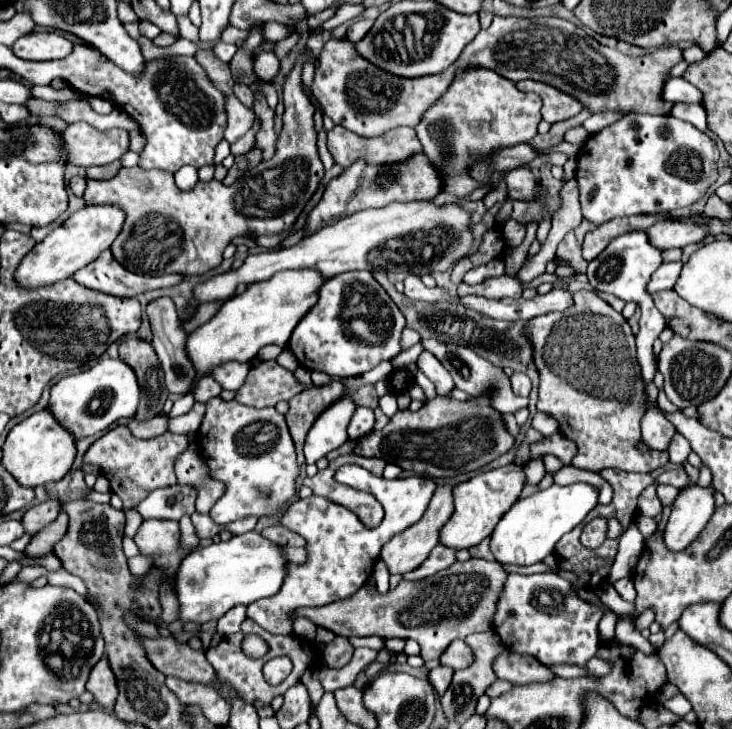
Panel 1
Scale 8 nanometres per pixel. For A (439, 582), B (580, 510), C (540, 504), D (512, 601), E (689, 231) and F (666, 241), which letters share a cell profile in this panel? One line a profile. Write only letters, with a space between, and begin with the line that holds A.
A
B C
D
E F

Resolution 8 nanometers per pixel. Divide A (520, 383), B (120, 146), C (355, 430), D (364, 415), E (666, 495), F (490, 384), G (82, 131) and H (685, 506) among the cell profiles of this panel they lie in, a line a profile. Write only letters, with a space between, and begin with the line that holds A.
A
B G
C D
E
F
H

